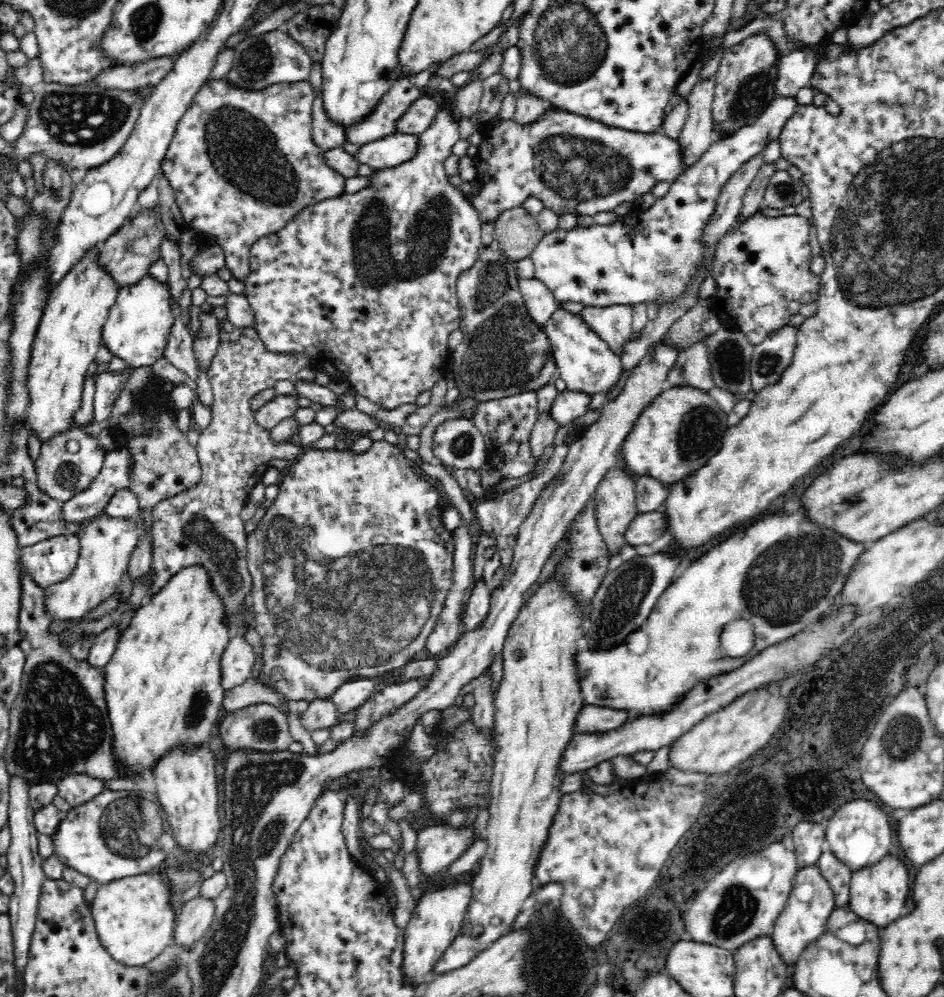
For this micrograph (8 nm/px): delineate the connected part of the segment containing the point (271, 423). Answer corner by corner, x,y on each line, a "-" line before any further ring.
276,395
271,401
254,412
254,421
269,432
286,418
293,417
298,407
296,396

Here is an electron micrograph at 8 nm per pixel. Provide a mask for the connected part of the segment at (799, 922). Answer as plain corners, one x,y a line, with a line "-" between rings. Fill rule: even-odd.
818,863
799,869
793,878
793,890
789,894
786,907
774,923
773,932
770,934
787,965
795,963
802,951
824,934
829,916
836,908
835,893
829,881
818,869

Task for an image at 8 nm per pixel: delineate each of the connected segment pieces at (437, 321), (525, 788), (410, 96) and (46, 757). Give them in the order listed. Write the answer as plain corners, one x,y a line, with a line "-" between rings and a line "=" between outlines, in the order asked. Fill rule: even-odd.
440,109
430,126
416,137
418,137
417,148
408,161
374,171
370,175
366,188
354,194
344,192
340,196
320,200
316,204
307,206
278,232
258,239
249,252
250,272
242,278
246,286
245,297
254,311
253,326
269,352
282,355
302,354
309,358
308,366
317,371
318,375
348,383
356,394
368,398
386,410
394,410
402,404
415,404
420,393
433,391
434,384
447,372
446,367
451,354
448,339
461,323
457,280
474,266
483,248
481,216
470,199
466,197
466,193
448,182
448,175
444,169
444,160
452,155
452,146
460,140
458,122
450,113
=
548,578
522,605
508,631
502,650
503,675
493,697
492,739
495,750
488,784
489,820
483,837
487,844
486,853
470,874
473,888
470,905
458,936
434,964
433,973
436,976
468,964
496,938
506,934
526,899
535,892
538,860
550,838
550,827
561,806
561,786
564,780
561,758
577,734
574,729
577,716
585,705
579,694
578,678
575,678
574,654
577,653
577,641
583,638
586,621
586,616
582,617
578,611
574,611
574,602
570,598
563,598
563,594
558,592
558,586
=
401,77
392,84
368,119
349,128
345,135
346,141
360,145
396,133
398,120
425,93
414,85
413,79
=
26,573
22,575
21,584
23,591
19,630
26,635
26,640
20,641
18,646
26,653
26,664
20,694
8,712
8,742
2,752
6,773
10,778
22,777
30,787
40,784
56,785
68,775
88,775
102,780
138,776
129,772
128,764
116,755
116,749
113,748
114,733
105,699
105,677
85,660
75,661
70,657
69,648
60,645
59,634
49,631
51,622
42,604
44,589
30,580

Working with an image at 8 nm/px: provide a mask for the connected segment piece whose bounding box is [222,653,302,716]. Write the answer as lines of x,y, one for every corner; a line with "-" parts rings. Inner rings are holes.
258,653
252,674
244,684
238,685
230,690
225,690
222,700
222,710
231,713
253,704
266,703
273,704
285,714
297,710
300,716
302,714
301,706
296,706
292,702
288,702
288,699
282,698
282,695
270,690
270,687
264,687
262,683
256,683
254,681
254,676
258,674
258,668
260,667
259,658

